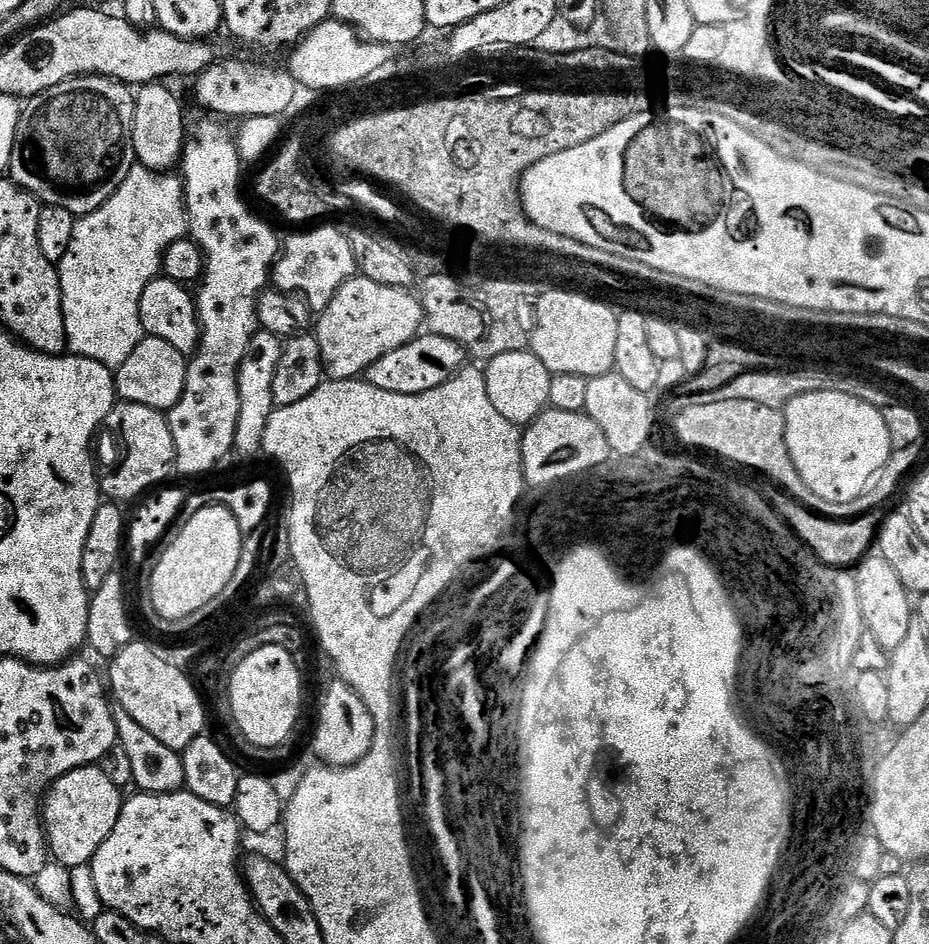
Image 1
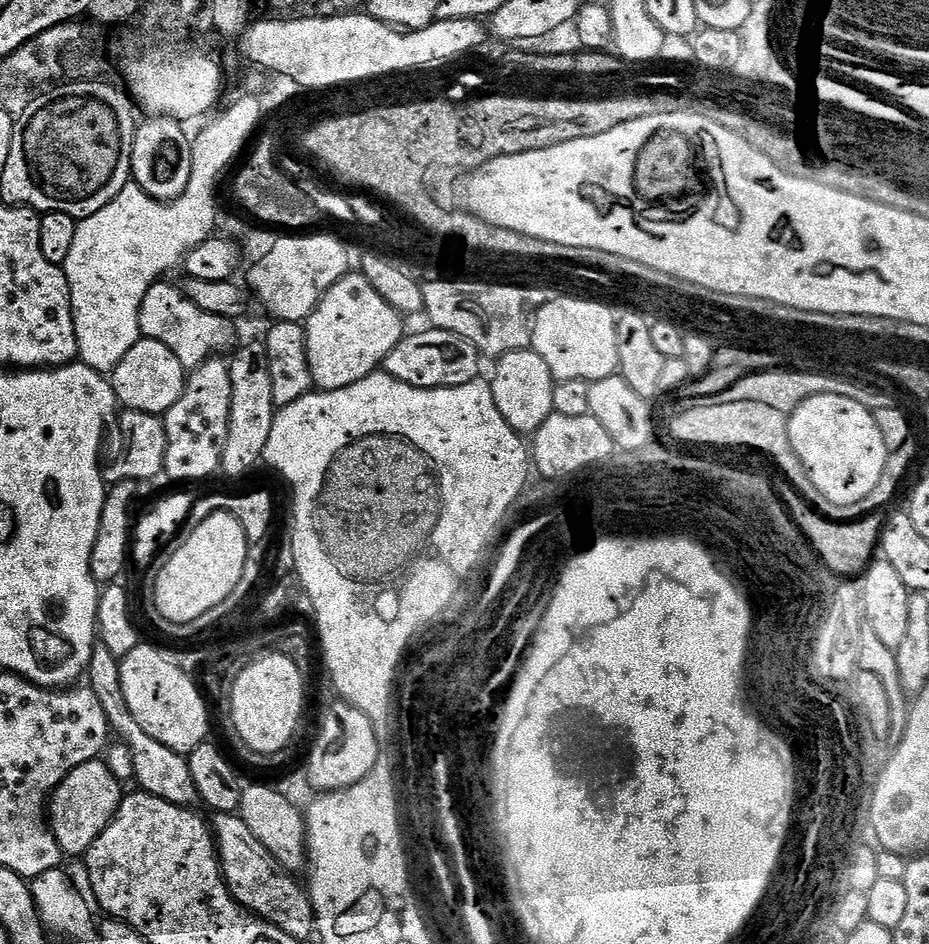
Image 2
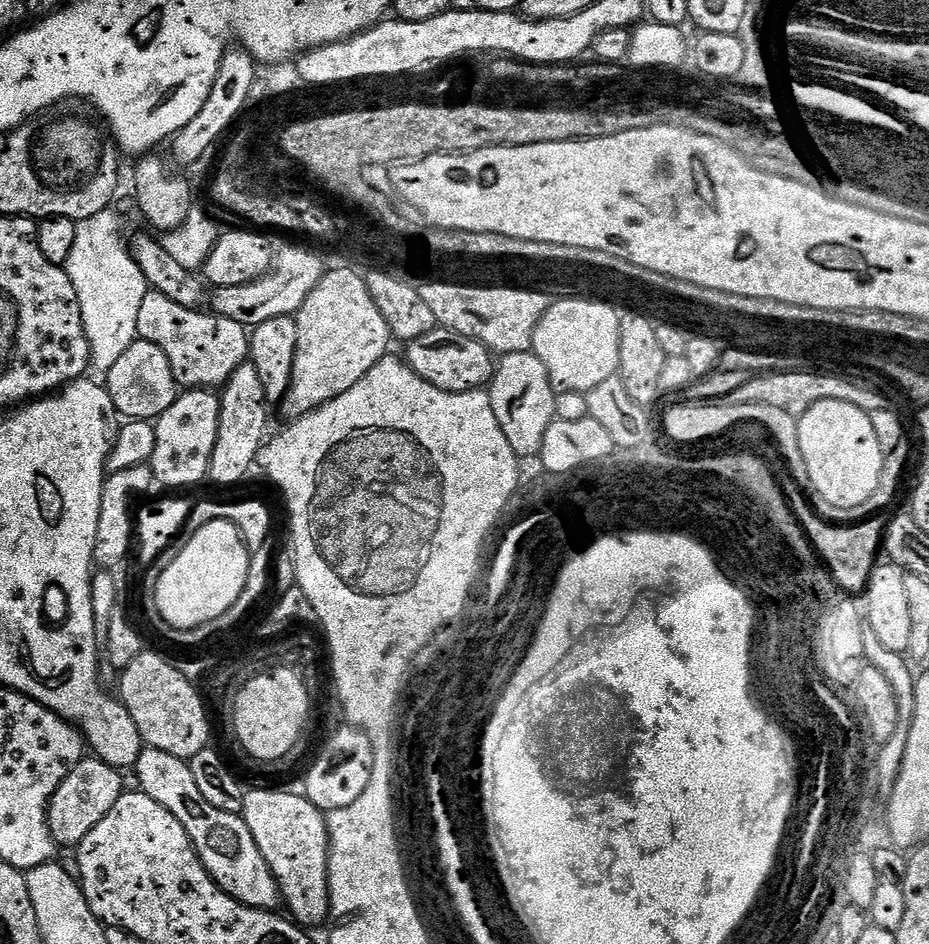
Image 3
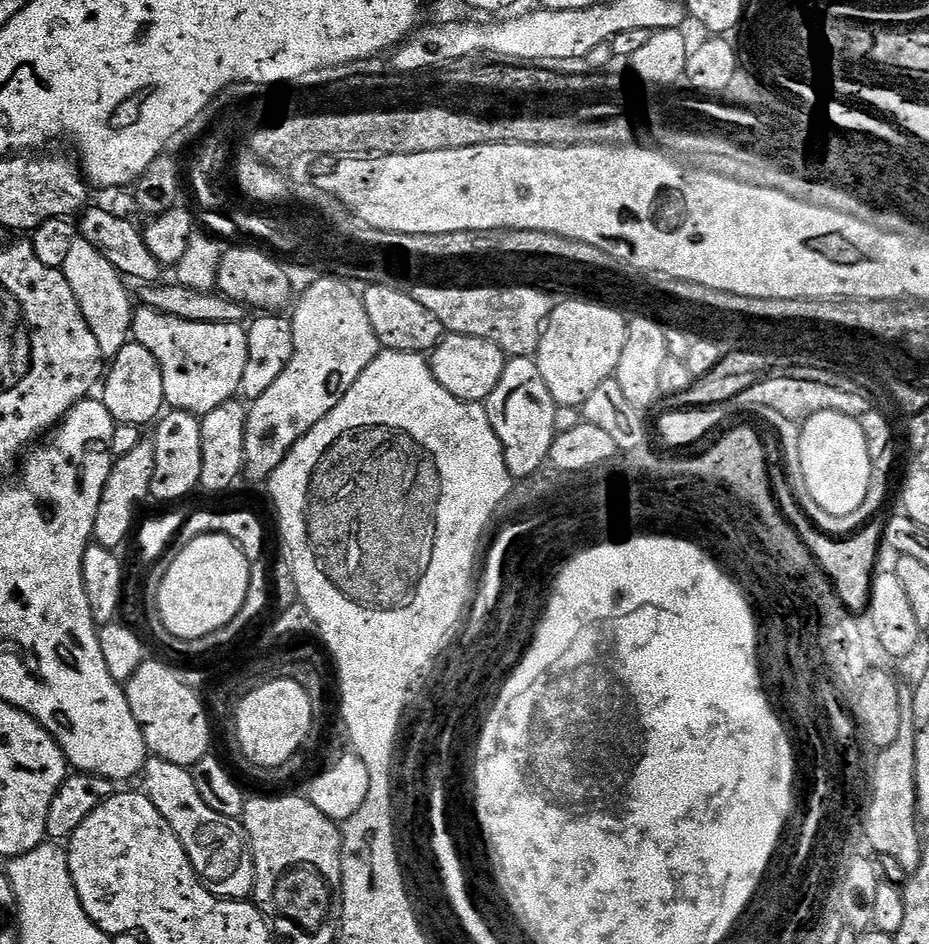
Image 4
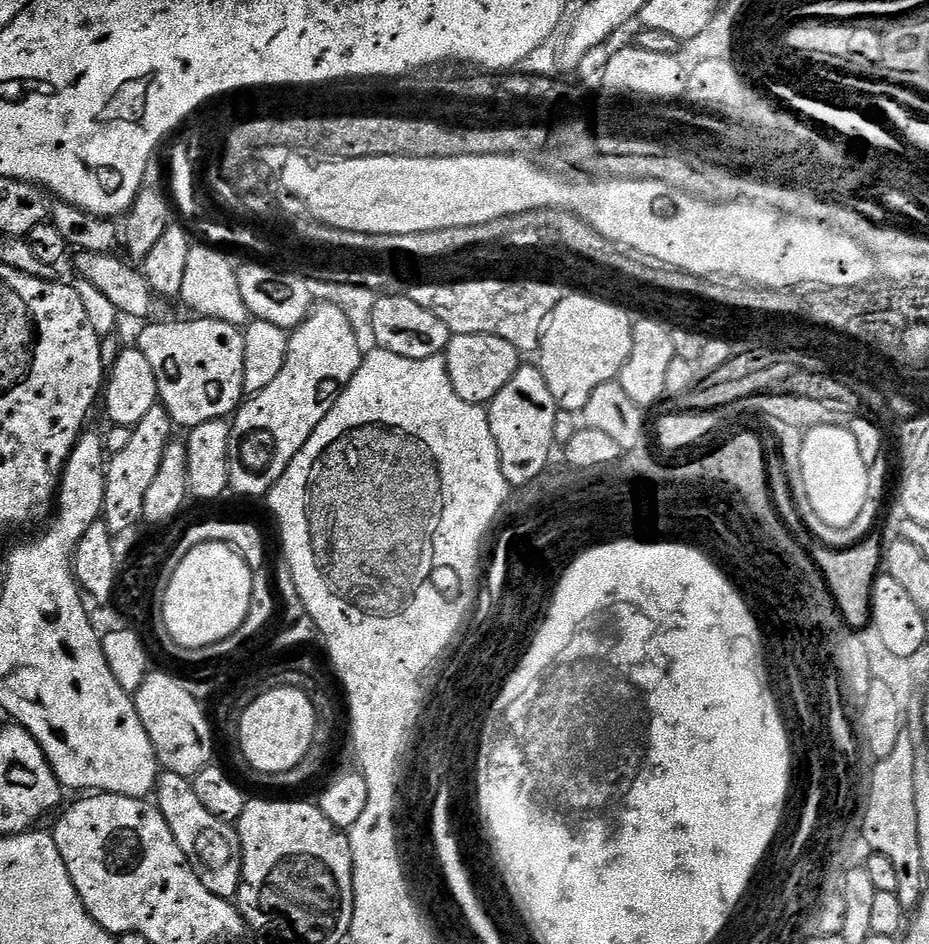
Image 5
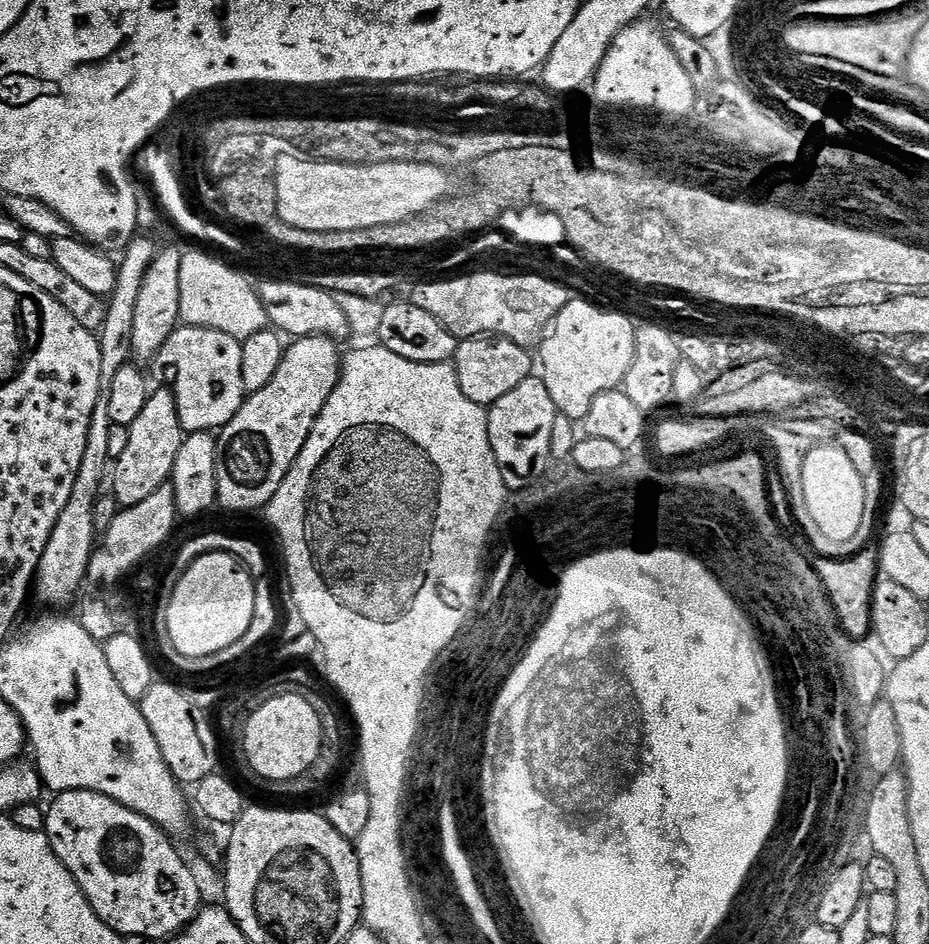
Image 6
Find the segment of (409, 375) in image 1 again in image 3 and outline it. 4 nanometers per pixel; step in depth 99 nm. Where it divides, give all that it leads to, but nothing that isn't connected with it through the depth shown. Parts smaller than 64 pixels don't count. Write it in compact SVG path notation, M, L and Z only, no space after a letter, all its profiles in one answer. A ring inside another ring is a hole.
M437 330L407 341L406 362L421 378L447 392L475 392L483 389L494 375L494 356L486 345L457 332Z

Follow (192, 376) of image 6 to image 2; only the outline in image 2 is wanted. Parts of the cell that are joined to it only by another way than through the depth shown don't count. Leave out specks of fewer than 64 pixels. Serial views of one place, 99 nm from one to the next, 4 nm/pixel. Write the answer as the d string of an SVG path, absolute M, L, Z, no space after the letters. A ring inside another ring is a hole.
M164 283L152 284L146 298L142 298L138 319L139 335L143 339L162 342L162 346L166 346L166 350L170 350L170 354L174 354L174 358L178 358L186 370L202 366L237 343L237 325L233 321L224 316L206 314L206 310L198 310L198 306L194 306L194 302L190 302L190 298L186 298L184 291L177 285L175 288L172 284Z

